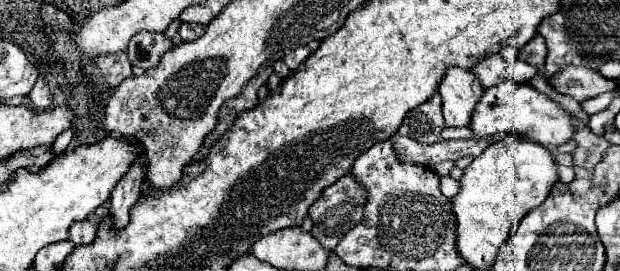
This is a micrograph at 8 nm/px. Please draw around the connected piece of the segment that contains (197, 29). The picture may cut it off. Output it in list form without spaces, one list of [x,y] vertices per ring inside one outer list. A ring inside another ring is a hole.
[[[182,23],[182,25],[180,25],[180,29],[178,29],[178,33],[180,33],[180,37],[182,37],[184,41],[190,41],[190,39],[194,39],[194,37],[200,37],[200,35],[204,33],[204,25]]]

